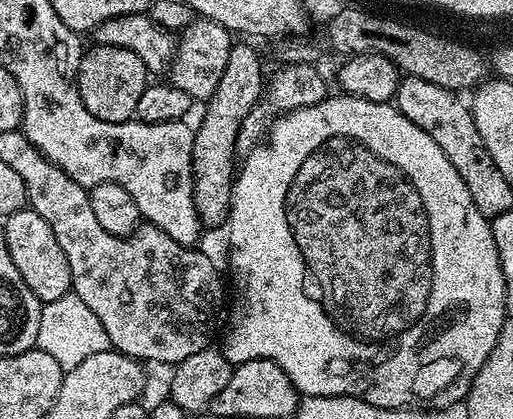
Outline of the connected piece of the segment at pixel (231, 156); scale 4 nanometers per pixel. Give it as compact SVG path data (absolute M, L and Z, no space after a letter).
M233 42L230 57L226 61L226 69L222 73L222 81L218 81L218 89L206 101L208 107L204 111L204 120L194 131L194 161L192 176L194 177L194 205L200 214L201 224L205 228L223 228L228 221L232 208L232 184L238 157L236 142L242 121L257 108L259 99L266 91L266 74L260 64L260 55L251 47L251 42Z

